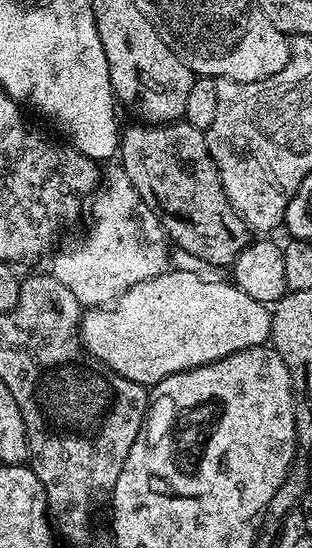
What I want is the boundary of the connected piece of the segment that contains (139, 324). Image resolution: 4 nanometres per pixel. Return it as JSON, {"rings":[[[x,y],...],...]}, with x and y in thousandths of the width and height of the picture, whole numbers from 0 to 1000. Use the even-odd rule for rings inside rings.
{"rings":[[[522,495],[481,513],[455,513],[391,535],[356,557],[266,569],[256,622],[282,644],[327,659],[365,681],[433,699],[497,703],[574,677],[673,666],[712,651],[737,651],[776,637],[843,633],[872,608],[872,571],[849,555],[788,542],[740,513],[651,509],[628,495]]]}

